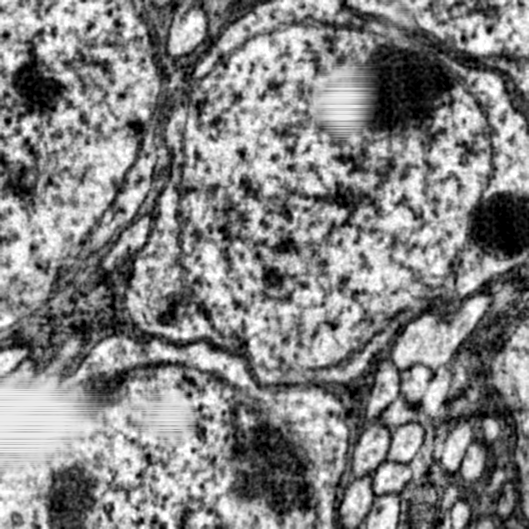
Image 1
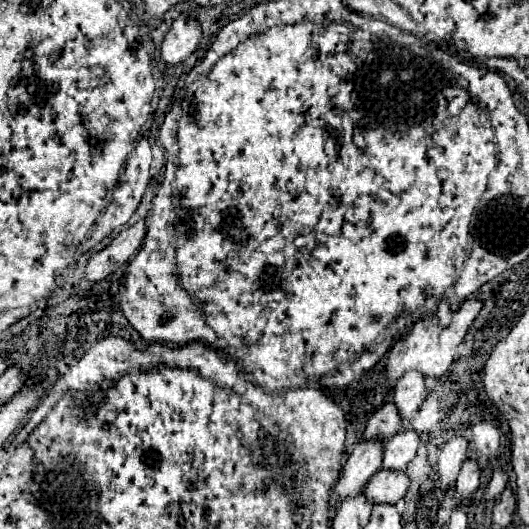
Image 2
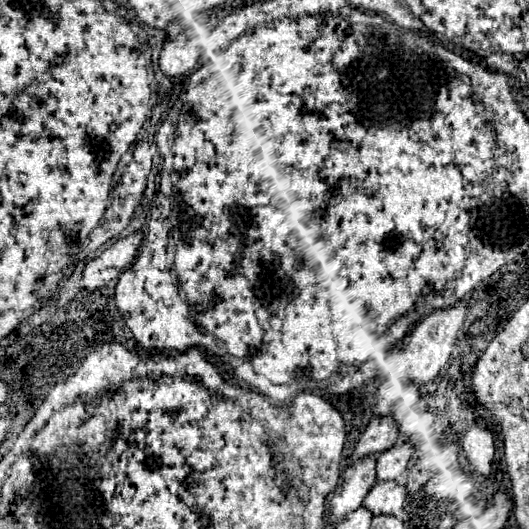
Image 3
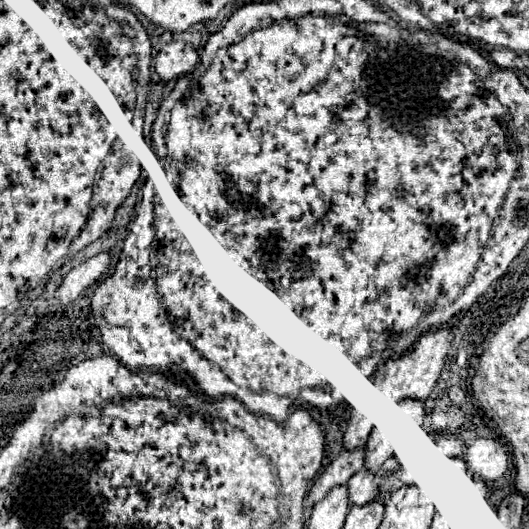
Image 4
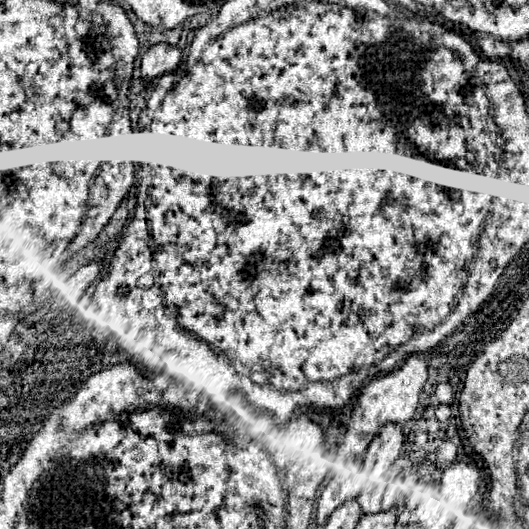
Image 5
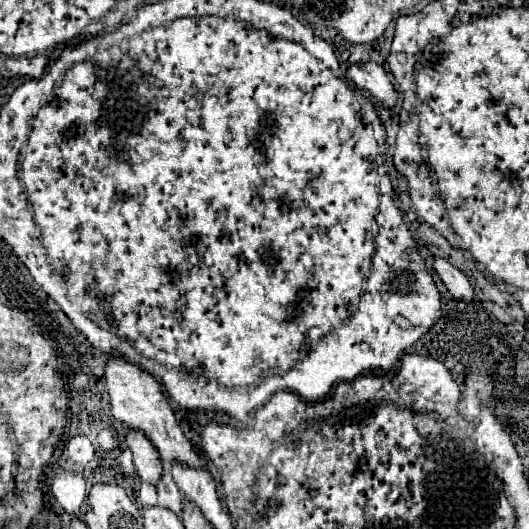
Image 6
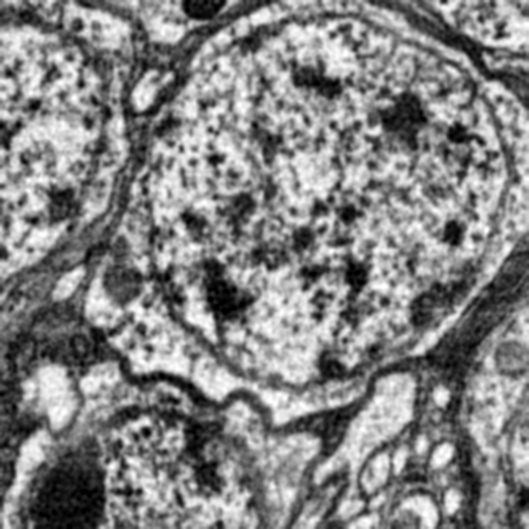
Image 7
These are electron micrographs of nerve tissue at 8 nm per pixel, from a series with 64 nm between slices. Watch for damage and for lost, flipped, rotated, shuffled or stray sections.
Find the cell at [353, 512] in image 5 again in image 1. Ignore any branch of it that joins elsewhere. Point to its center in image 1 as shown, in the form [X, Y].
[371, 450]

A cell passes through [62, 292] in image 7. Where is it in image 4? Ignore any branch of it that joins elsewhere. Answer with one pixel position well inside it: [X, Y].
[78, 281]

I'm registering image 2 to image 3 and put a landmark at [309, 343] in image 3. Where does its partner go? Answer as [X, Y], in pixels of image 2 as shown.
[307, 339]

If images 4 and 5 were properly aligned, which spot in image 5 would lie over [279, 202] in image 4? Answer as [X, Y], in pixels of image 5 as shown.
[267, 216]

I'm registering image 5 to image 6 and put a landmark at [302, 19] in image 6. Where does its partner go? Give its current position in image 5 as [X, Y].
[221, 7]

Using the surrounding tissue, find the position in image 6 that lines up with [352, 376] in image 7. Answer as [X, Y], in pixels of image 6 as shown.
[176, 376]

